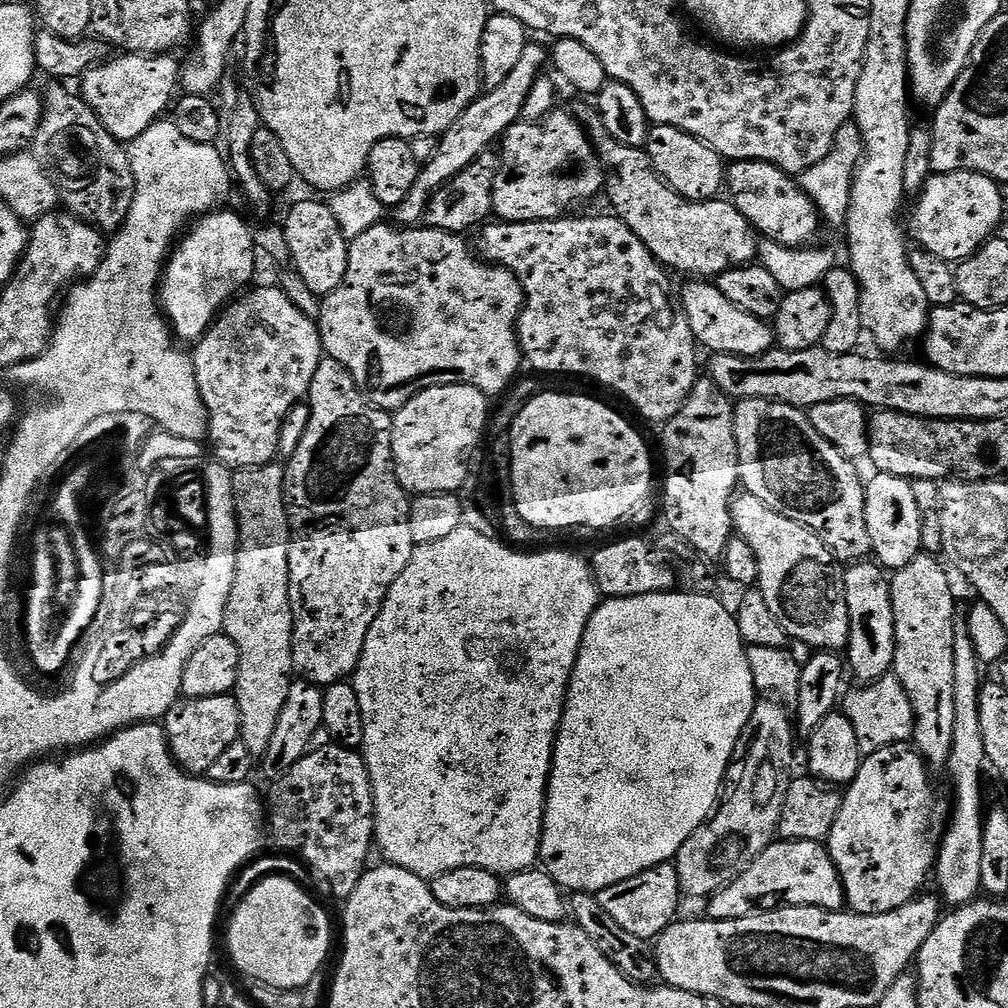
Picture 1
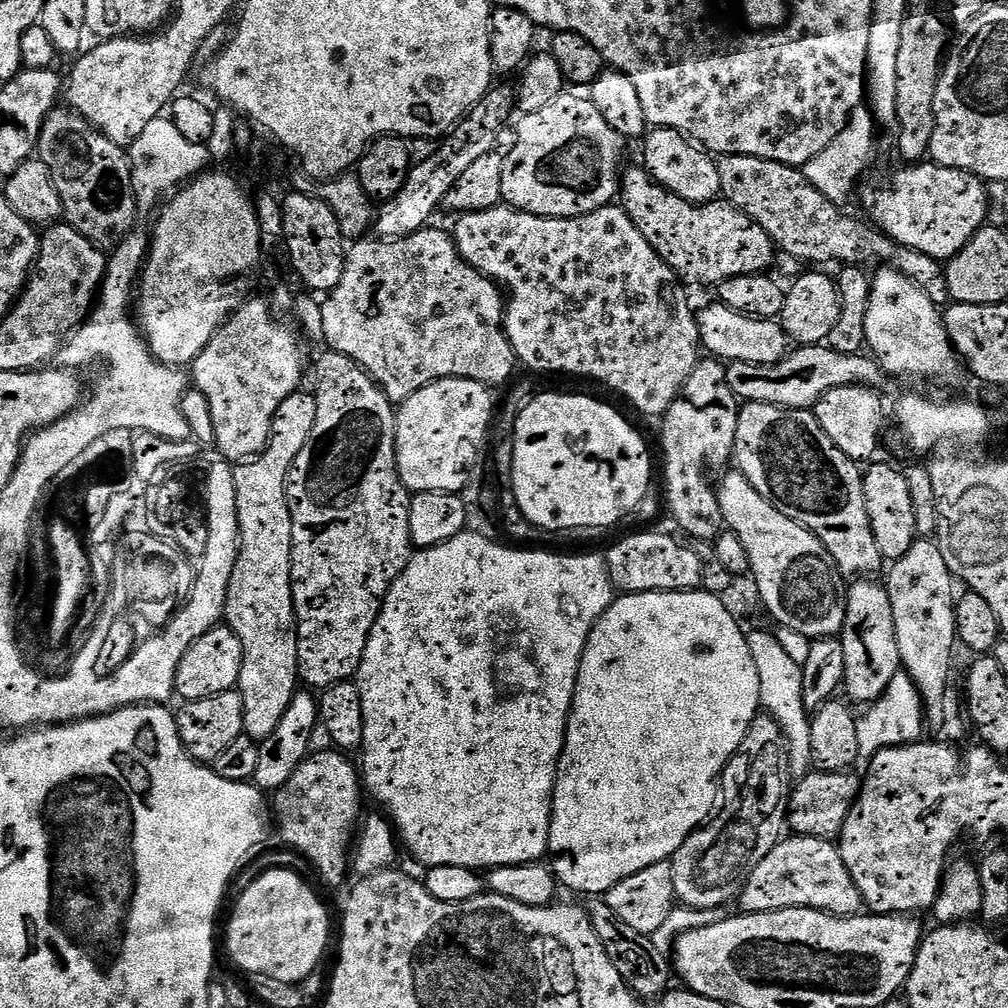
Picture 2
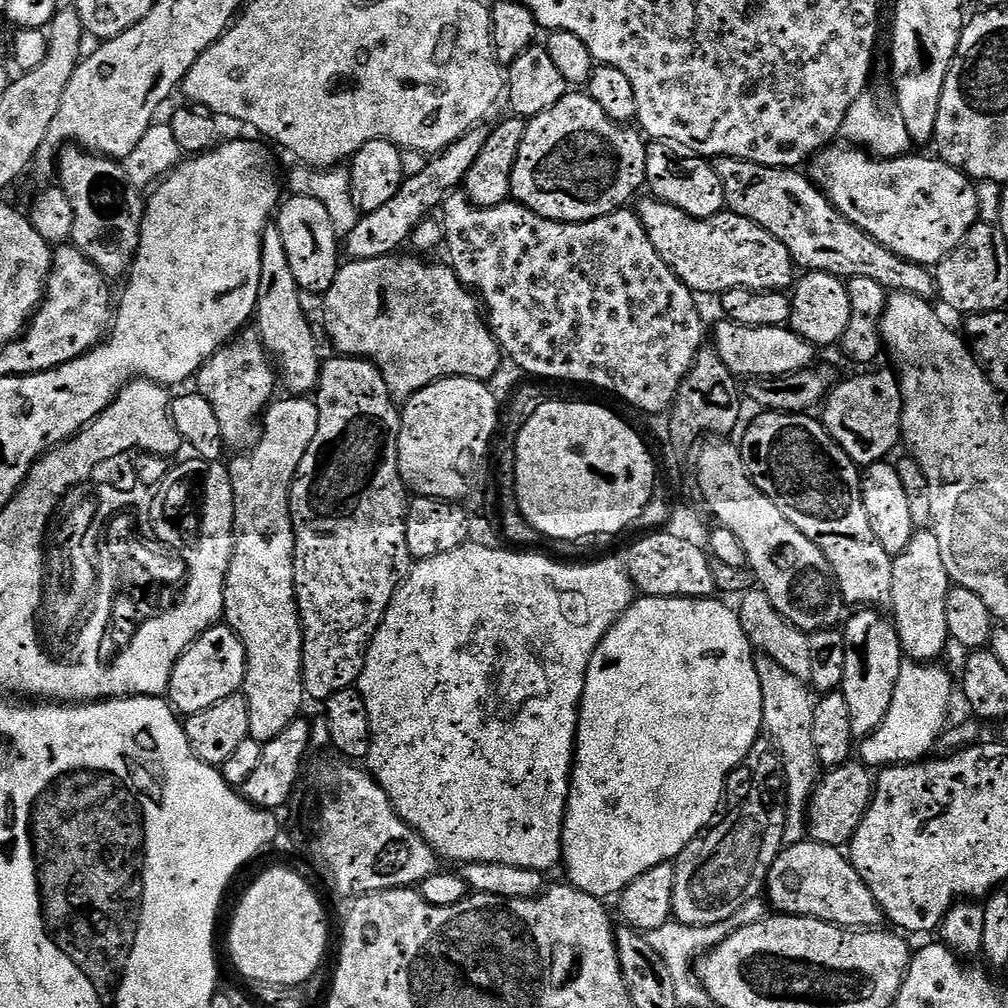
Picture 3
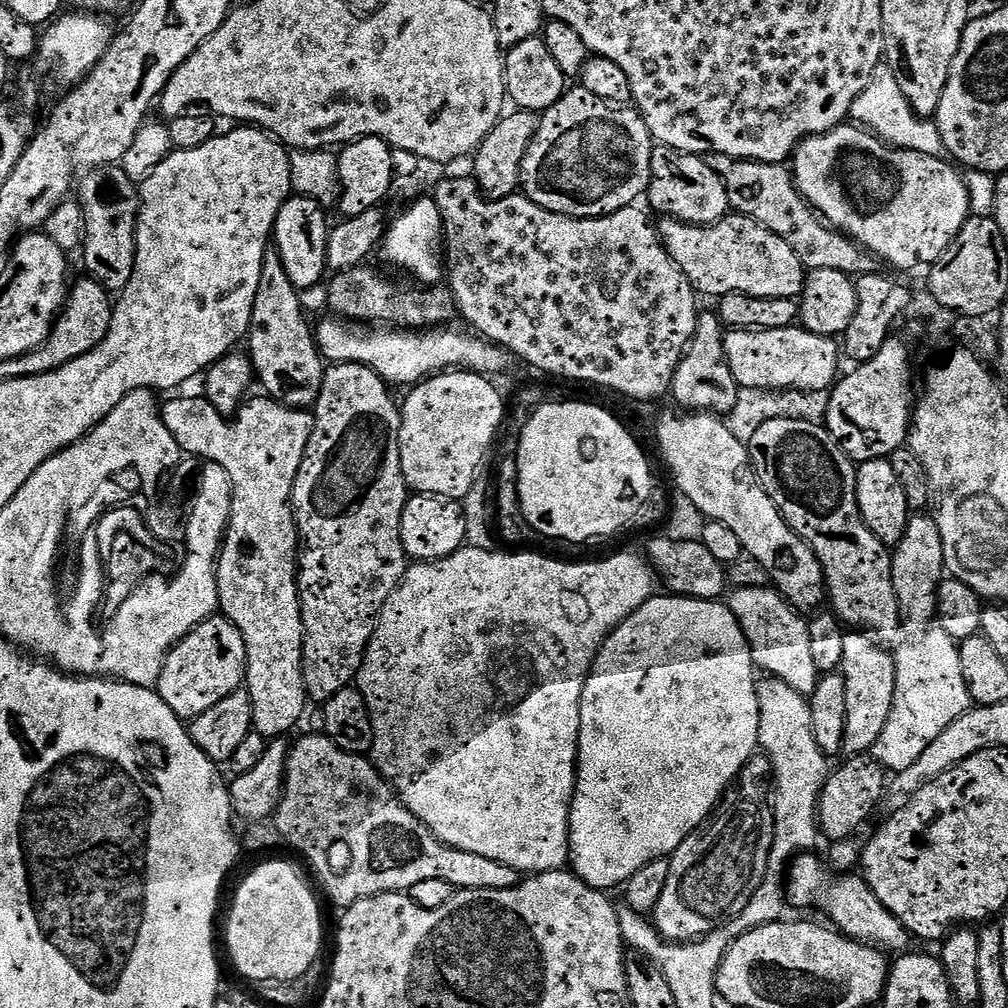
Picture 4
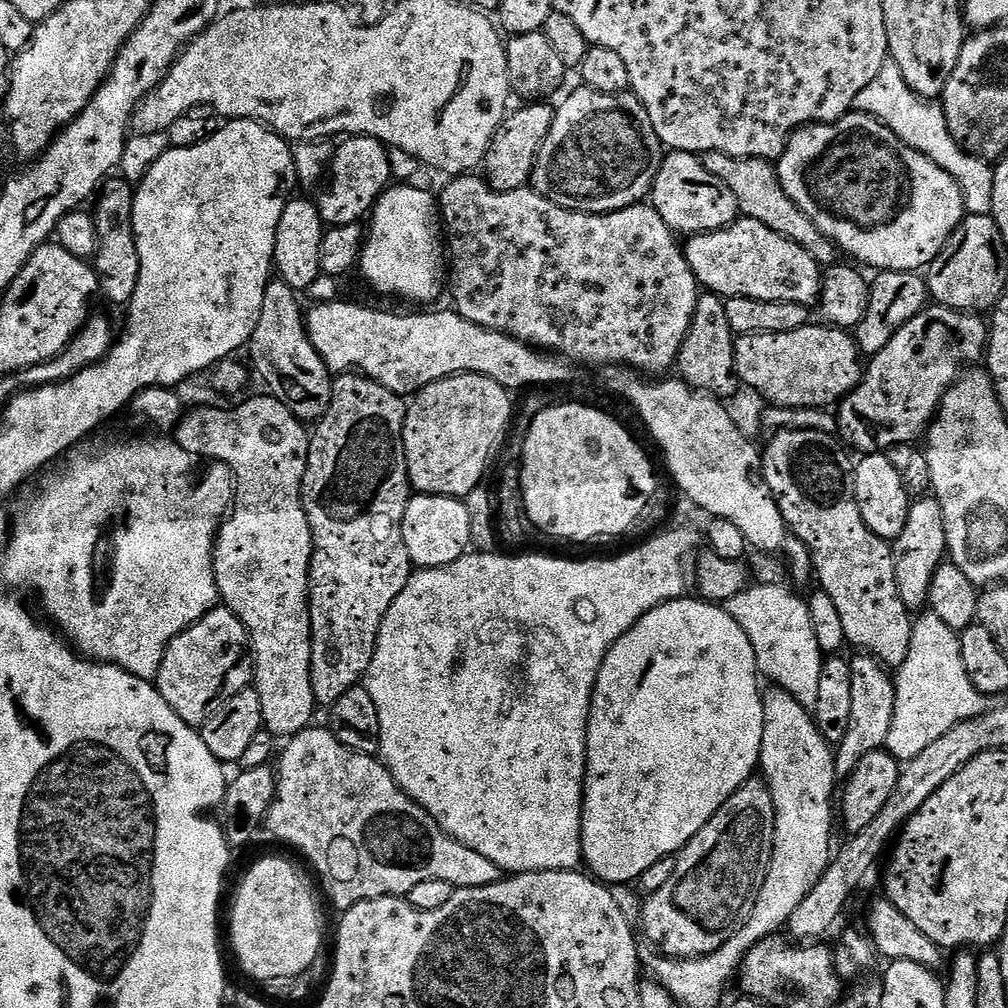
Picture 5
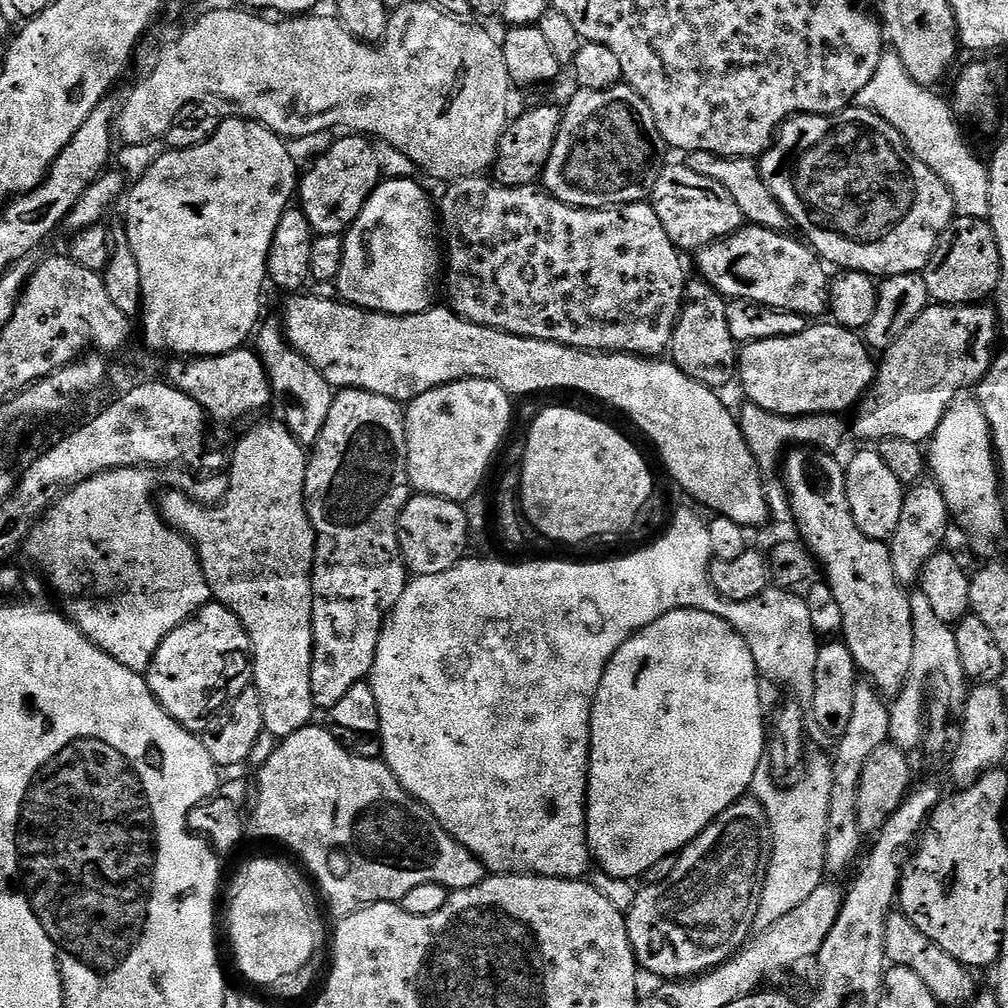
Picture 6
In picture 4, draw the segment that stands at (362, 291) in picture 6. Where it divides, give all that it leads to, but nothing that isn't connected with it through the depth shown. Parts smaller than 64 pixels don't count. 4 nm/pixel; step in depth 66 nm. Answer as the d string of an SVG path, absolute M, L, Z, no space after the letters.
M435 199L420 200L412 204L396 221L387 225L382 253L396 268L409 272L413 281L424 286L436 286L446 276L446 249L444 247L444 223Z

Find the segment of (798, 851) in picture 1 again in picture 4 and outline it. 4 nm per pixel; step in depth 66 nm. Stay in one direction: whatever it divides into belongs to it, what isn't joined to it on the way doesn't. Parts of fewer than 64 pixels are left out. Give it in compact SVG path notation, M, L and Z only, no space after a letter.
M816 854L796 857L786 880L787 903L791 907L793 904L796 908L821 908L833 920L831 923L849 940L871 944L872 947L888 954L907 953L911 949L908 947L914 944L912 933L908 932L906 926L902 926L902 922L882 906L882 902L878 901L878 896L870 890L864 878L858 874L837 874L827 863L825 864L816 857Z

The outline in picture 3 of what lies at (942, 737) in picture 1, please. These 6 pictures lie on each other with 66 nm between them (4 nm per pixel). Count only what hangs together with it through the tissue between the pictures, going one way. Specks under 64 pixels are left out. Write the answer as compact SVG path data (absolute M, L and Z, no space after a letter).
M917 530L906 550L892 561L890 582L890 619L896 625L900 647L905 657L919 662L936 662L950 644L946 624L946 598L953 587L942 562L942 549L935 532Z

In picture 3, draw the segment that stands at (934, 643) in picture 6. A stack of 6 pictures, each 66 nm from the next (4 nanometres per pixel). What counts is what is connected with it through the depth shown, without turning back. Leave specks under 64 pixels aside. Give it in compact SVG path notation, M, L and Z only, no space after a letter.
M906 660L901 663L890 708L879 726L858 746L859 759L871 768L922 760L937 745L948 722L948 699L952 696L952 678L938 664Z

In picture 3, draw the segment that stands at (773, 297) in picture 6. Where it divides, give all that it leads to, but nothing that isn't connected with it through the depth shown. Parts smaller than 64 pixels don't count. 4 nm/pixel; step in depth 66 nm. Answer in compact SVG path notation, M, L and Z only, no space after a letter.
M647 198L638 207L638 215L650 242L654 242L654 250L662 254L662 262L678 274L678 278L694 294L700 292L716 292L723 294L735 288L754 288L760 292L783 292L791 289L794 284L794 265L790 250L770 234L770 230L762 230L750 218L742 218L737 212L727 210L713 216L700 218L691 216L686 210L672 206L662 200Z

